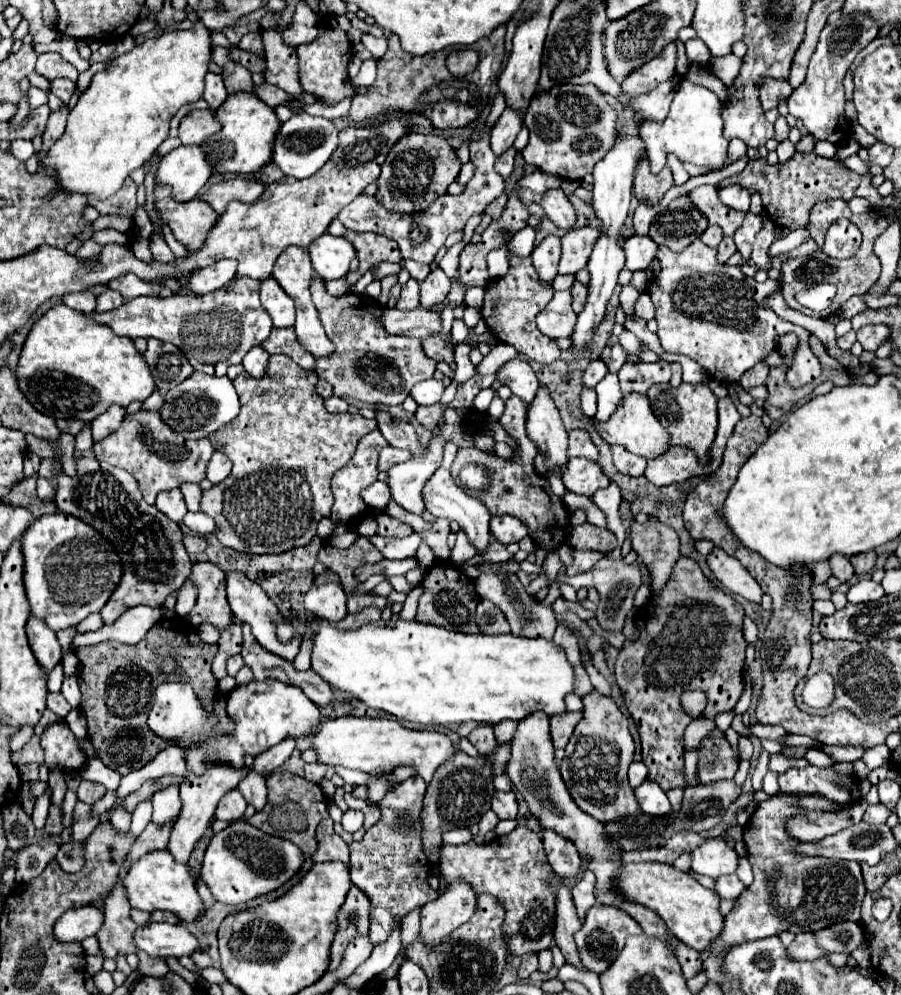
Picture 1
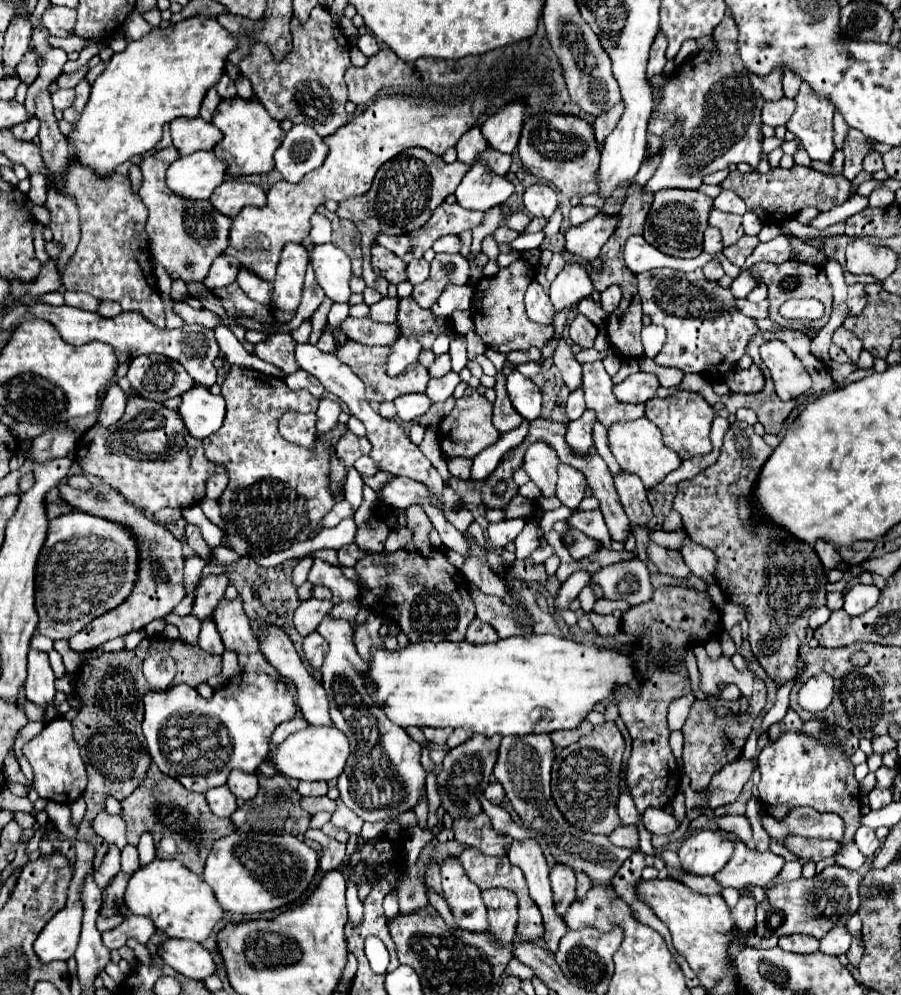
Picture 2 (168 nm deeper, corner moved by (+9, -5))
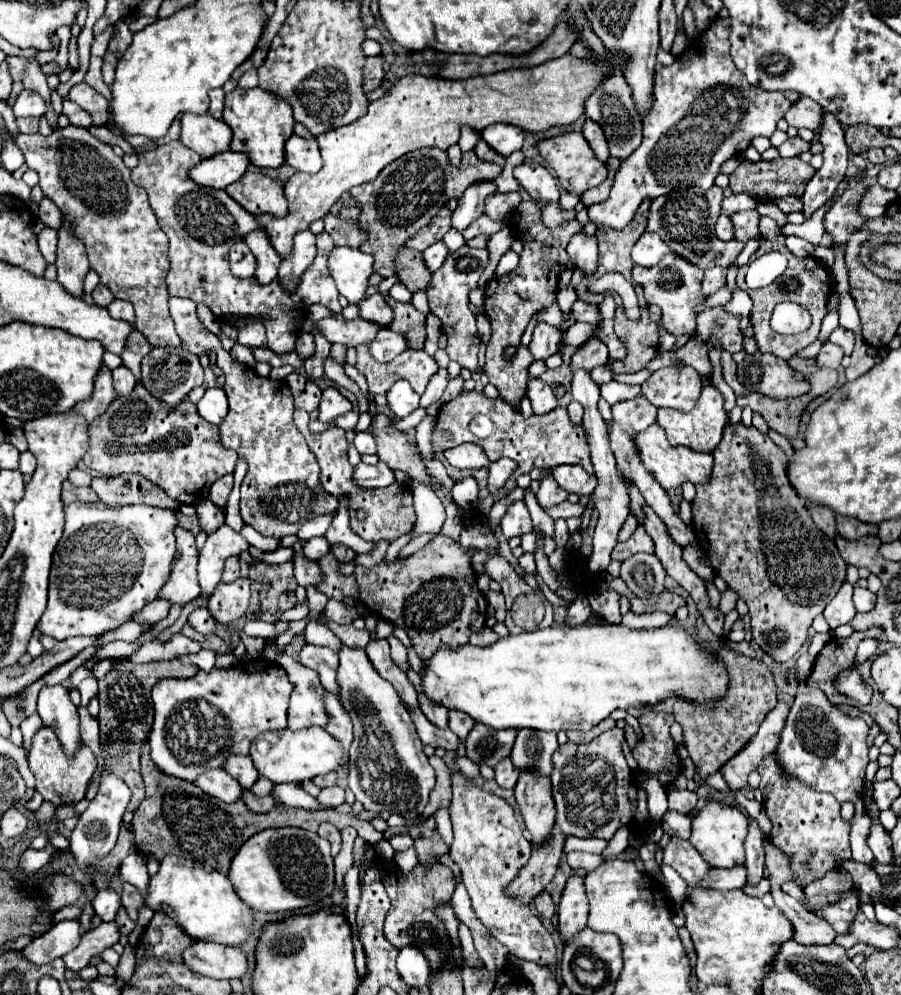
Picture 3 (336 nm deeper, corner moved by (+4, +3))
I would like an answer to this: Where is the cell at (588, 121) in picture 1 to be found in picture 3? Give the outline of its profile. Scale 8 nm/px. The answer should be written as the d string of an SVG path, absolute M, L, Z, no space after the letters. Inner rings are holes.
M569 132L551 140L543 140L539 146L539 154L541 158L549 164L549 168L557 174L561 186L567 192L575 192L575 194L583 194L585 190L601 184L607 178L607 168L603 162L599 162L591 150L591 146L587 144L587 140L583 138L581 132Z

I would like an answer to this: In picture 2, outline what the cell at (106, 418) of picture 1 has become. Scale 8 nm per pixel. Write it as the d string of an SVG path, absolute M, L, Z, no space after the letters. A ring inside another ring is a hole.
M118 384L110 386L108 394L106 394L104 402L102 402L102 410L98 414L98 422L96 424L104 424L104 428L116 424L120 420L120 416L124 414L124 408L126 408L124 392L120 390Z

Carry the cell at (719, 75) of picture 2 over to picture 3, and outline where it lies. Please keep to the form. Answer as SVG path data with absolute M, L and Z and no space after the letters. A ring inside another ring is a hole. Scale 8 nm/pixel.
M717 18L693 40L691 48L675 58L671 66L655 64L653 106L651 112L643 116L643 144L625 160L625 164L619 166L609 198L589 206L589 218L597 226L621 230L633 220L639 204L645 198L655 200L681 186L699 186L709 190L723 162L727 162L731 156L739 156L755 136L769 138L777 130L777 120L785 116L787 108L791 108L791 102L781 92L765 92L761 88L753 88L745 80L729 56L729 28L729 18Z

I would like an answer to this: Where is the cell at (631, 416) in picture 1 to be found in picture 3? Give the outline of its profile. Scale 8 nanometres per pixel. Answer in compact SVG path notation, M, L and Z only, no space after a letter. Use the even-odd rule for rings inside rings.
M653 424L651 428L647 428L645 432L635 436L635 444L639 448L639 456L645 464L645 468L655 476L655 480L665 488L679 488L685 482L693 482L693 484L707 484L711 470L713 470L713 456L711 454L701 454L701 452L693 452L685 446L671 446L663 428L659 424Z

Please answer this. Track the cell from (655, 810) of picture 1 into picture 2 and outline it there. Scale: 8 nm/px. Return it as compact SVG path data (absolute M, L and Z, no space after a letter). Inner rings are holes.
M648 808L642 816L642 822L646 830L652 834L672 834L678 828L678 822L674 820L674 816L660 808Z

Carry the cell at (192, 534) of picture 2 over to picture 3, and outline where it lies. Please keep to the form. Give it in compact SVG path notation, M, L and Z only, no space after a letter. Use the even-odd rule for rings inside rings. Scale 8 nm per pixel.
M201 500L201 504L197 504L195 510L197 510L199 522L201 522L201 530L205 530L207 534L217 530L225 522L225 512L221 508L217 508L211 500Z

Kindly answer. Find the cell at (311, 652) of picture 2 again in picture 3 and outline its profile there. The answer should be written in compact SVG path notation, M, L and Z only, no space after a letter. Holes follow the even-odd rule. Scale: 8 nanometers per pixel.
M307 644L307 646L303 646L303 650L299 652L299 664L315 670L315 672L321 676L323 686L339 698L339 684L337 684L339 658L337 658L337 654L335 654L333 650L323 648L323 646Z

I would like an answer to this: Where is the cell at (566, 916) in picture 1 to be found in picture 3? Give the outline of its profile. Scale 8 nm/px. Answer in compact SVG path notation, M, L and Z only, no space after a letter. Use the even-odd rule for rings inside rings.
M521 772L515 786L515 798L521 808L525 826L533 834L533 844L539 844L541 840L545 840L545 836L549 836L557 812L549 776Z

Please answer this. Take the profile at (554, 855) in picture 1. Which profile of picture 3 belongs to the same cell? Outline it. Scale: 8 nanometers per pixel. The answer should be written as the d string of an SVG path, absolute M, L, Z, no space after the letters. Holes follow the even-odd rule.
M571 876L561 902L559 902L559 910L557 910L557 932L561 934L563 942L571 940L577 932L581 932L587 924L587 914L589 914L589 904L585 898L585 888L583 888L583 880L577 876Z

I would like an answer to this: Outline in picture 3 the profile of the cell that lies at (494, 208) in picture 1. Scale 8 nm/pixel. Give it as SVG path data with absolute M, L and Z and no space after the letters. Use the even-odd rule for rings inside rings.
M561 202L557 204L547 204L543 208L543 224L549 226L549 228L555 228L555 226L561 226L563 222L575 218L575 210L561 210Z

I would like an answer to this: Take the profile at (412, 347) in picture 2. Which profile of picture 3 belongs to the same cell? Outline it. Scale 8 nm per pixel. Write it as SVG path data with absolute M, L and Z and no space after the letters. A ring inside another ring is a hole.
M381 328L377 332L377 336L373 338L373 342L367 344L367 346L369 346L371 356L375 360L379 360L379 362L389 362L397 354L407 350L405 338L401 334L397 334L397 332L393 332L393 330L389 330L389 328Z

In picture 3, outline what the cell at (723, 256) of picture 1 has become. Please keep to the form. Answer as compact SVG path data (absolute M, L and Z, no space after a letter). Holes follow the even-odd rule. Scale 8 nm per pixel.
M727 268L705 270L705 278L703 278L703 284L701 284L703 298L709 298L711 294L715 294L725 284L725 274L727 274Z

